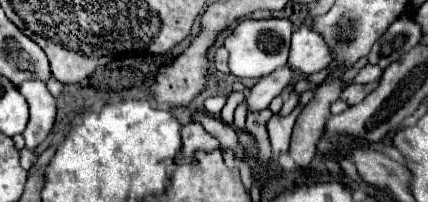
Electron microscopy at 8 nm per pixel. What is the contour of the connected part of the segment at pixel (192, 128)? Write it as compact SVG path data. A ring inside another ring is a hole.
M188 123L182 127L182 149L176 155L176 163L190 163L194 151L214 151L218 149L220 143L204 131L200 123Z

